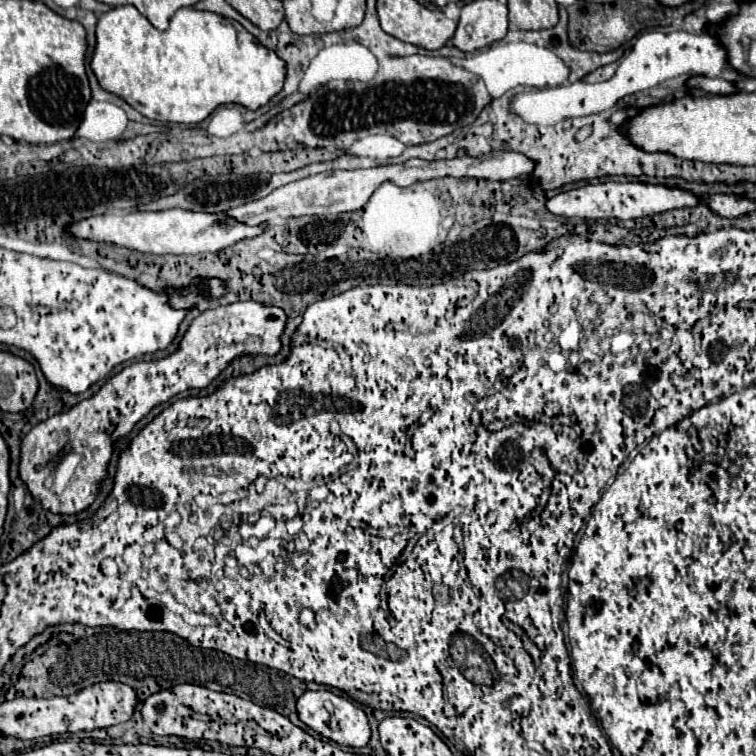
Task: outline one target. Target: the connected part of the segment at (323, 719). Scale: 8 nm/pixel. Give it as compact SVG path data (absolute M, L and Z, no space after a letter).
M317 691L317 693L303 693L297 701L297 711L299 711L299 719L311 727L313 731L317 731L319 735L339 743L339 745L347 745L347 747L365 747L369 743L371 737L371 729L369 729L369 721L363 709L359 709L357 705L353 705L349 699L335 695L331 691Z

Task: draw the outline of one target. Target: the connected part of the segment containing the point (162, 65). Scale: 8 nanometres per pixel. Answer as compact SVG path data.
M133 5L113 7L103 13L97 21L97 47L91 69L105 91L125 99L141 115L185 125L205 121L219 105L237 103L255 111L267 105L285 83L285 61L281 61L273 49L259 43L241 23L193 7L179 9L165 31L157 31Z

